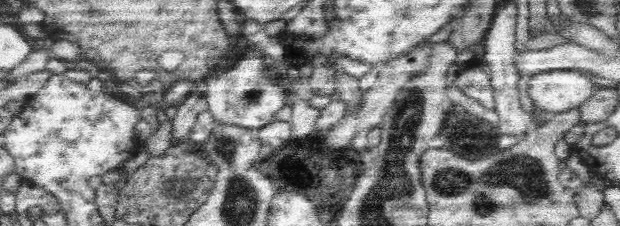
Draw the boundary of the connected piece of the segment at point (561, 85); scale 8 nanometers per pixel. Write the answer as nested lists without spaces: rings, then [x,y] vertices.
[[[551,70],[531,75],[528,78],[528,98],[535,110],[554,117],[555,114],[568,112],[579,107],[596,88],[591,86],[589,75],[576,70]]]

